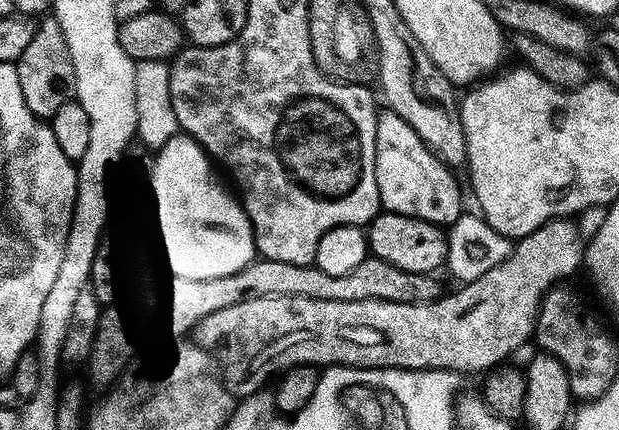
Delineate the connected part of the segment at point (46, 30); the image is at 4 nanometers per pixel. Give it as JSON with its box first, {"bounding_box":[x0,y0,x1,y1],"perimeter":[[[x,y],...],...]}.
{"bounding_box":[16,18,75,118],"perimeter":[[[49,18],[43,24],[39,23],[32,34],[32,42],[24,54],[16,61],[20,90],[24,90],[24,100],[34,116],[49,118],[64,106],[66,101],[75,95],[74,63],[68,50],[68,42],[64,38],[64,30],[57,18]]]}

